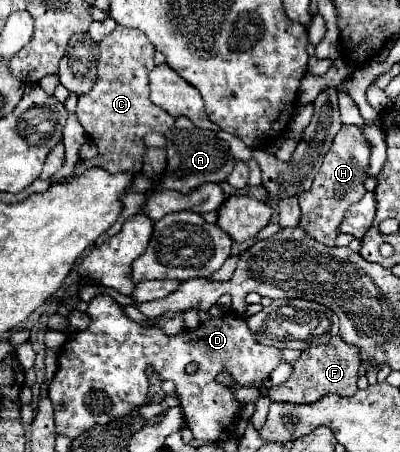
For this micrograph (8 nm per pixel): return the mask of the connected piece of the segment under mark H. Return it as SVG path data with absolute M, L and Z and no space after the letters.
M342 126L328 154L324 156L322 168L318 170L312 188L298 194L302 210L300 228L306 232L306 236L314 238L316 242L322 242L324 246L336 246L336 238L342 234L340 224L344 212L352 204L362 200L366 194L364 182L368 180L368 168L370 168L370 142L364 138L360 128Z

